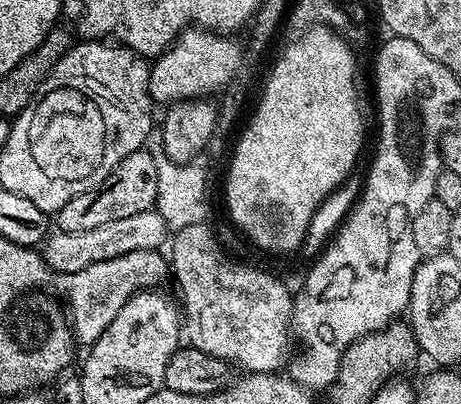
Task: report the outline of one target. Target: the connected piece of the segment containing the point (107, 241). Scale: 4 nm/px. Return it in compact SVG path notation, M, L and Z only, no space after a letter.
M153 208L146 212L138 212L138 216L126 216L122 220L113 220L111 224L101 224L98 228L89 228L87 232L66 232L57 229L55 232L49 233L48 237L44 239L42 253L46 264L53 272L73 274L74 272L82 272L82 268L90 268L90 264L98 264L101 260L114 260L114 256L159 251L161 249L160 245L163 242L165 245L169 234L168 225L164 223L160 213Z

